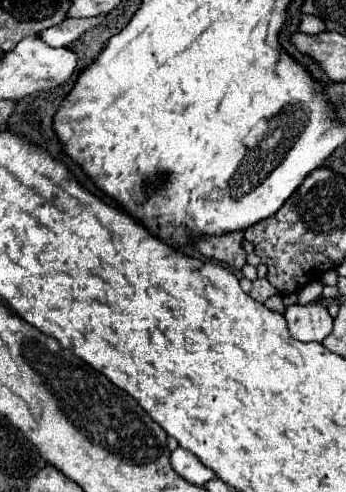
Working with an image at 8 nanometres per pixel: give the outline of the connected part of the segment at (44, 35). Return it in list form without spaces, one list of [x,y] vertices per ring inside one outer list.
[[[91,17],[91,19],[65,19],[61,25],[55,25],[55,27],[49,27],[45,31],[39,33],[39,39],[45,41],[49,47],[67,47],[69,43],[77,41],[87,29],[95,27],[101,23],[101,17]]]

